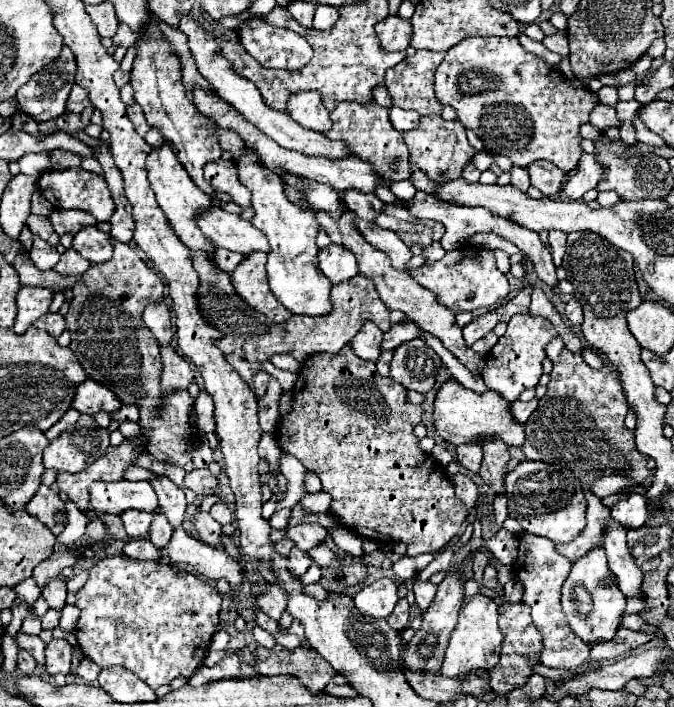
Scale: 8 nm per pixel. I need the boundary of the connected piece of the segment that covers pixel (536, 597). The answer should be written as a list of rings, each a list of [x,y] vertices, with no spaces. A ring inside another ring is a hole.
[[[523,532],[519,536],[519,558],[515,562],[515,576],[521,580],[525,588],[523,602],[531,608],[533,622],[543,634],[541,664],[549,668],[563,668],[563,670],[573,670],[589,658],[589,646],[583,644],[583,640],[579,640],[571,632],[571,628],[567,628],[567,618],[563,616],[559,604],[561,586],[569,576],[569,570],[571,570],[571,562],[555,552],[555,544],[551,540],[543,540],[541,536],[533,536],[529,532]]]

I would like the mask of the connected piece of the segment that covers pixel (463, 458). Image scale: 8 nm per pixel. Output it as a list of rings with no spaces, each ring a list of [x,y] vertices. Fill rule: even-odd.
[[[461,444],[457,446],[457,460],[461,462],[461,466],[465,466],[469,472],[477,474],[481,468],[481,460],[483,460],[483,450],[479,444]]]

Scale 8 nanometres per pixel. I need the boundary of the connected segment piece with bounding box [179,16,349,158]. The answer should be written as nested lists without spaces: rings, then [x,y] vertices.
[[[183,16],[181,22],[179,22],[179,30],[187,36],[187,44],[189,44],[189,50],[197,62],[197,68],[199,72],[203,74],[203,78],[209,82],[209,88],[223,96],[223,100],[227,100],[229,104],[233,104],[247,120],[251,120],[253,124],[257,124],[259,130],[267,132],[267,136],[271,136],[281,148],[287,148],[287,150],[297,150],[297,152],[307,152],[311,156],[327,156],[327,158],[343,158],[343,156],[349,156],[349,148],[347,144],[339,144],[335,140],[325,140],[323,134],[319,132],[313,132],[313,130],[307,130],[307,128],[301,128],[299,124],[295,124],[291,120],[291,116],[287,116],[287,112],[279,112],[279,110],[273,110],[269,108],[259,90],[255,88],[255,84],[239,74],[235,74],[235,70],[231,68],[231,64],[223,58],[221,54],[221,46],[219,42],[215,40],[215,36],[207,30],[203,30],[191,16]]]

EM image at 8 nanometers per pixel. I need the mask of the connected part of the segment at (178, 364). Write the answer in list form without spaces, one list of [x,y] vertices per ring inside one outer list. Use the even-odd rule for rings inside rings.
[[[161,346],[161,358],[163,358],[161,388],[165,392],[173,392],[173,388],[189,388],[189,384],[193,382],[191,364],[185,358],[181,358],[171,346]]]

